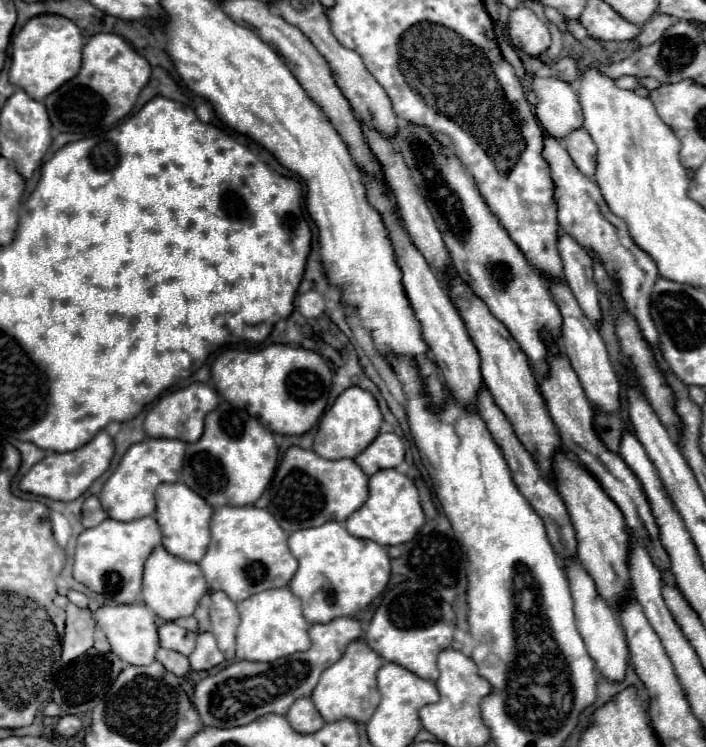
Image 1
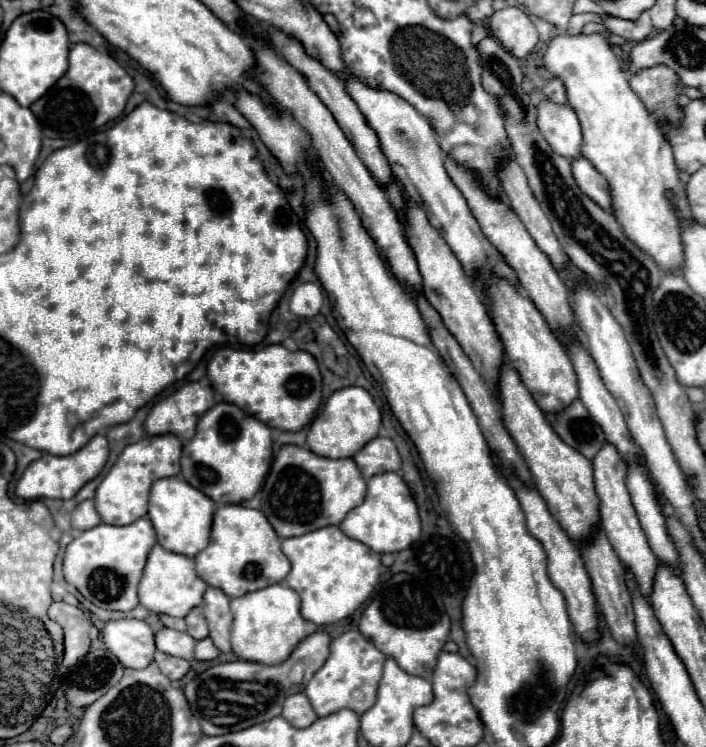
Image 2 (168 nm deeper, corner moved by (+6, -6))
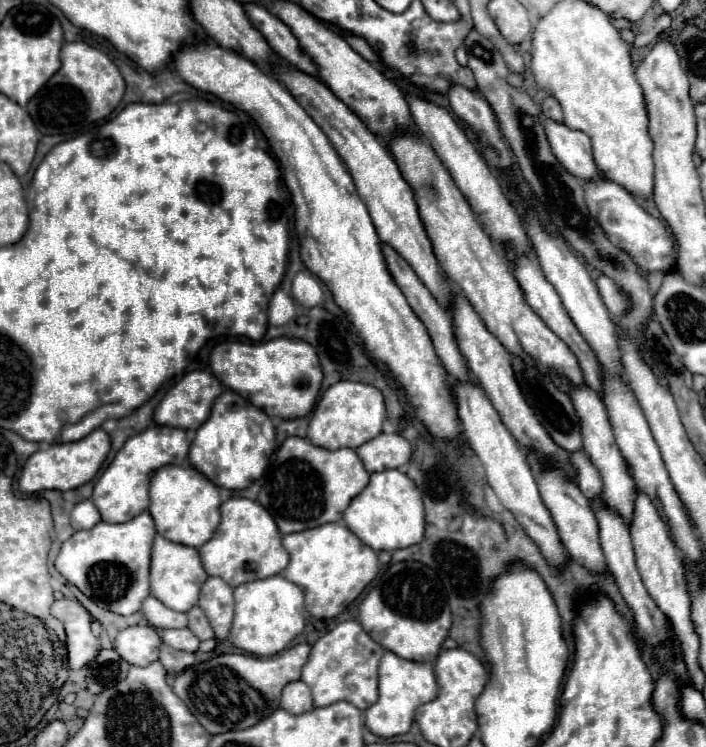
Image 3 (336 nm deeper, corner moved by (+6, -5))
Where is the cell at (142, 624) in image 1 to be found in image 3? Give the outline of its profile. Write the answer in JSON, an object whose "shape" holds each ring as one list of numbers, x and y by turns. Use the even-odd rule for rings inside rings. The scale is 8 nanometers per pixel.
{"shape":[[130,626,116,636,116,652,132,666,146,666,158,660,160,636,152,626]]}

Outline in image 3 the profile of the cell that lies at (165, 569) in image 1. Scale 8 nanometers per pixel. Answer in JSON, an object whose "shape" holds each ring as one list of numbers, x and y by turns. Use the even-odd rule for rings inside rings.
{"shape":[[156,536,152,544,152,566,150,566,150,592,176,612,188,612,200,594,200,586,206,582,208,574,202,568,202,560,196,548,174,544,162,536]]}

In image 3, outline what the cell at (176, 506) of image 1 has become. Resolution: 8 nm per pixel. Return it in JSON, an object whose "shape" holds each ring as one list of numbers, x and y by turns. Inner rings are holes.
{"shape":[[168,464,160,468,150,480,150,514,156,522,156,530,160,536,174,540,178,544,190,544,198,548,210,540,220,520,220,488,206,480,192,466,174,466]]}

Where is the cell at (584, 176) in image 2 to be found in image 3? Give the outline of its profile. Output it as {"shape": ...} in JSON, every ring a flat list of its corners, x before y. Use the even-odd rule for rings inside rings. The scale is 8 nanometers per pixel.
{"shape":[[610,180,584,182,584,190,586,190,586,204,590,208,590,214,594,216,594,220,598,220,598,224,606,232,606,238,614,246,622,248,624,252,630,252,630,256,634,256,634,262,638,264,638,268,642,268,644,274,658,272,658,270,662,272,674,270,672,268,676,266,674,238,660,218,654,218,648,212,644,212,636,204,634,196,622,186,618,186,616,182,610,182]]}

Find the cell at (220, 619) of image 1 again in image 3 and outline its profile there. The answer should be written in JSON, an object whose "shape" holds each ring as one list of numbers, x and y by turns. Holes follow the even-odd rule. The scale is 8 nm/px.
{"shape":[[208,578,202,584,198,606,204,610,210,626,216,632,218,640,224,640,230,632,230,620,234,614,234,596,232,586,228,586,222,578]]}

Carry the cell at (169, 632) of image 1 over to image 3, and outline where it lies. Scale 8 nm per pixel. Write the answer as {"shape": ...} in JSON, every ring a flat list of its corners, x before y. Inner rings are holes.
{"shape":[[180,628,180,630,164,630,162,632,162,642,176,648,176,650,186,650,186,652,196,652,200,640,190,632,190,628]]}

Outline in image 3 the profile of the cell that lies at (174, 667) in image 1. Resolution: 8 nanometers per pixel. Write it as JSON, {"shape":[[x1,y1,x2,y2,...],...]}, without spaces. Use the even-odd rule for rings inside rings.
{"shape":[[162,644,160,646,160,662,162,662,162,666,166,668,168,674,178,674,178,672,190,668,196,662,196,658,194,658,192,652,174,650,174,648]]}

